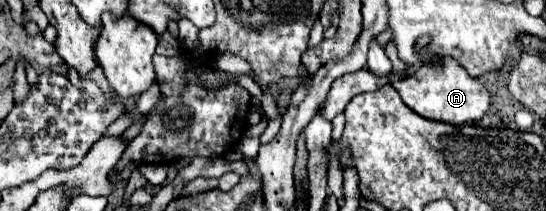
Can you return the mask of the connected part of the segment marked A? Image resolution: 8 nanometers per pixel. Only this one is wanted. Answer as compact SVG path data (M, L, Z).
M442 57L438 63L442 65L440 69L434 69L432 65L422 65L406 79L394 81L392 87L400 93L402 101L412 111L416 111L418 115L422 115L426 119L442 121L442 123L450 123L450 125L464 125L464 123L480 119L490 107L490 93L486 91L486 87L478 79L472 79L450 57Z

